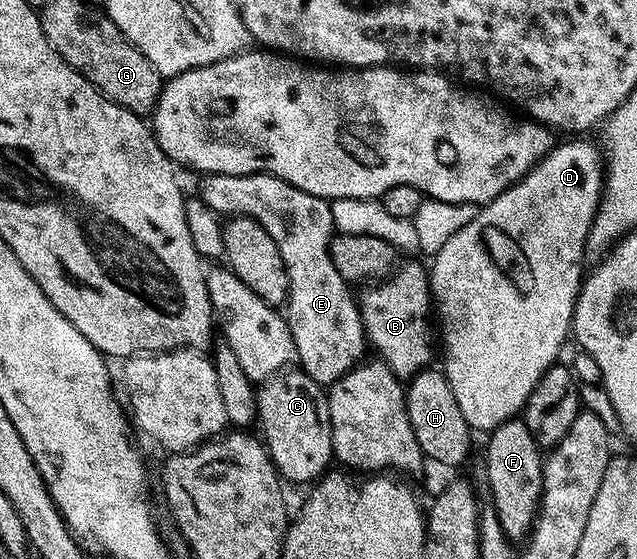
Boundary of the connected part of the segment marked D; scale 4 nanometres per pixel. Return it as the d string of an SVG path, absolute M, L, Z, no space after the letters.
M571 138L568 144L556 143L522 180L506 188L497 199L482 205L476 211L475 220L469 222L469 226L457 230L457 234L453 234L453 238L449 238L449 242L445 242L445 246L441 246L441 250L430 261L431 299L434 311L437 313L437 324L441 329L441 360L443 356L441 371L453 390L453 398L457 398L457 406L461 406L461 414L465 414L465 422L473 430L479 431L480 428L483 434L487 434L502 426L506 420L516 419L527 407L527 400L533 394L537 382L547 373L551 365L560 359L559 351L562 350L563 343L569 340L569 333L573 328L575 303L579 300L579 289L585 279L583 252L588 251L589 230L593 226L599 202L603 198L604 183L604 157L600 149L598 152L587 138Z

